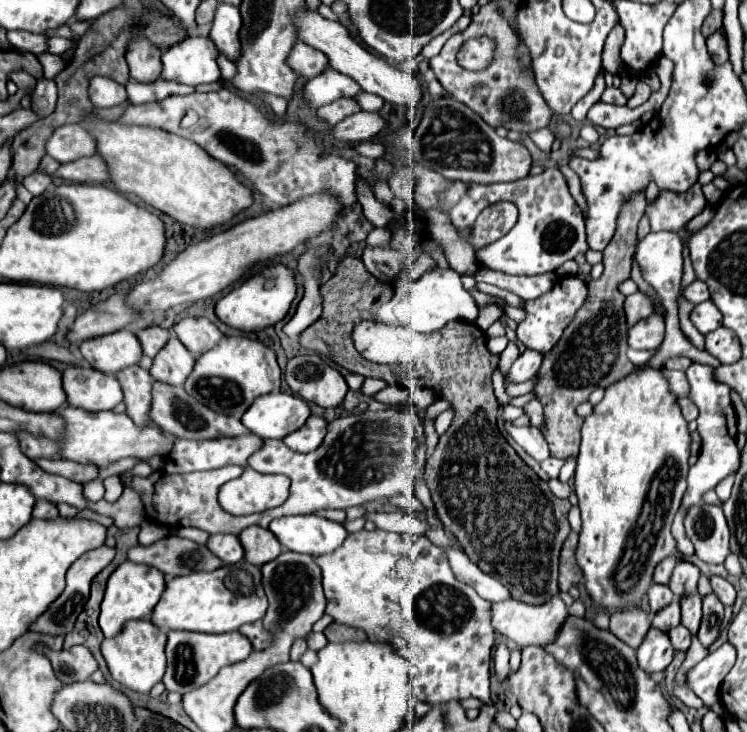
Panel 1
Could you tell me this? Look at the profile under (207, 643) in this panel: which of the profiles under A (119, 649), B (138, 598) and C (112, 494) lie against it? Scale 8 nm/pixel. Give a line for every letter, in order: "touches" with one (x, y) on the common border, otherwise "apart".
A: touches (165, 656)
B: apart
C: apart

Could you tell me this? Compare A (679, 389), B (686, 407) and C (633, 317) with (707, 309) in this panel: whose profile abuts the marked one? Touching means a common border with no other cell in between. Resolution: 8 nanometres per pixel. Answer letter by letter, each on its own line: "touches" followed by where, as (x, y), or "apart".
A: apart
B: apart
C: apart

